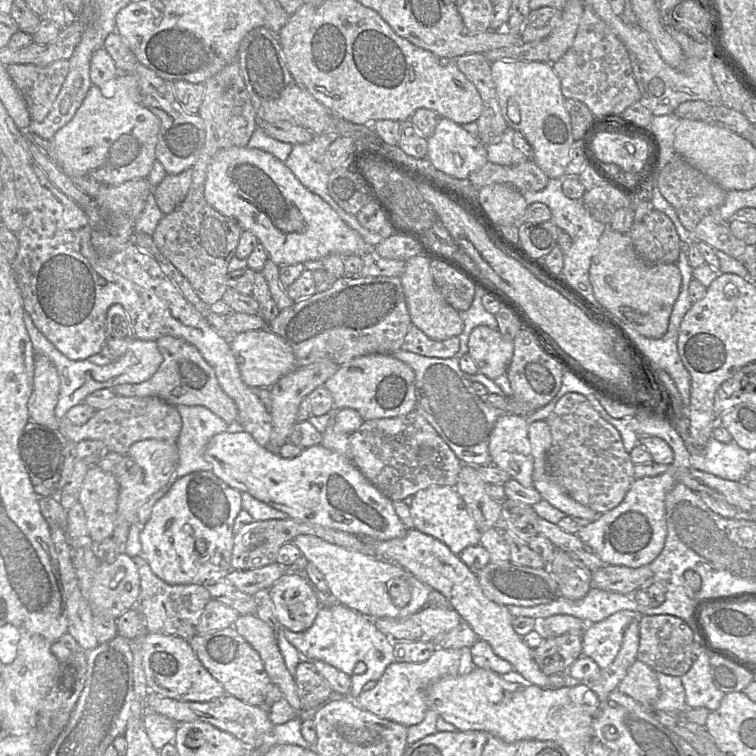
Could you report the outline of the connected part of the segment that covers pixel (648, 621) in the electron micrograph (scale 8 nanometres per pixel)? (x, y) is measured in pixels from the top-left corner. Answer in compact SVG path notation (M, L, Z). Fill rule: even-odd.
M667 614L639 617L640 642L637 660L648 665L656 673L682 677L693 664L694 633L682 619Z

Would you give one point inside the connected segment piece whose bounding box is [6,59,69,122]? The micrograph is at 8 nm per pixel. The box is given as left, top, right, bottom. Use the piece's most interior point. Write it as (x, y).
(39, 86)

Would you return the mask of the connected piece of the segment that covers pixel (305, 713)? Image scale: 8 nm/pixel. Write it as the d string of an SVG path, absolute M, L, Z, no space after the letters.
M323 704L311 709L300 710L297 717L284 724L275 725L273 730L264 736L262 745L256 749L267 751L270 747L278 744L292 744L313 749L301 734L301 723L303 720L313 719L322 706Z

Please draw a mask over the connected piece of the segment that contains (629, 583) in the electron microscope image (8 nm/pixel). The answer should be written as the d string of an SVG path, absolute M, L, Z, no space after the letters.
M605 565L592 572L591 588L633 595L652 580L653 572L650 567L630 568L626 566Z

